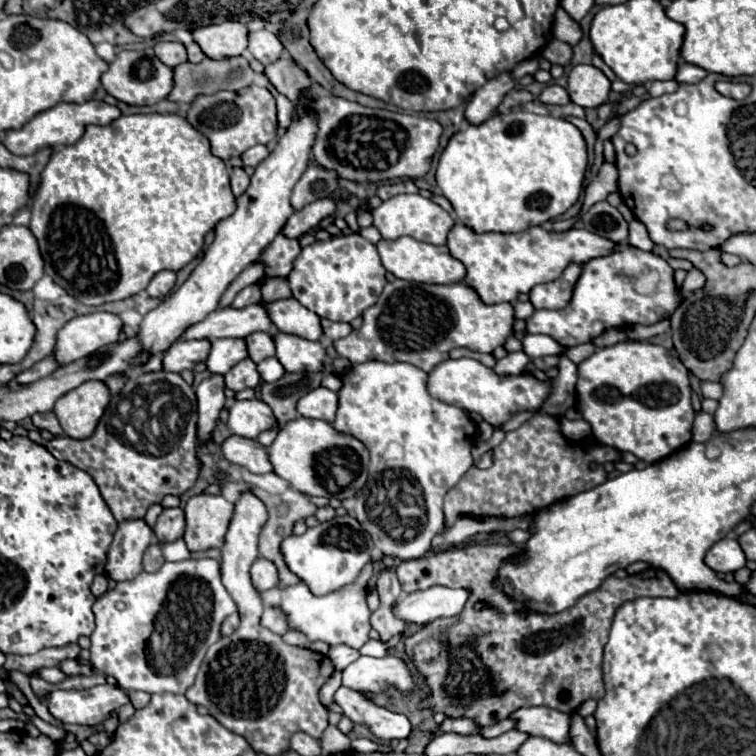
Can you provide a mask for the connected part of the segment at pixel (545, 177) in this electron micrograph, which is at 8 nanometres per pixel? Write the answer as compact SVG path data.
M517 109L455 133L439 157L435 179L461 225L475 233L519 233L565 213L581 195L585 169L587 147L575 125Z

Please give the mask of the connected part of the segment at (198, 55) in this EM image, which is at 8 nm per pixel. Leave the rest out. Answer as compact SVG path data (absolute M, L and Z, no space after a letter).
M183 35L183 43L185 43L185 47L187 47L187 61L189 63L199 63L205 55L203 55L203 51L197 47L197 43L193 43L191 39L189 39L189 35Z

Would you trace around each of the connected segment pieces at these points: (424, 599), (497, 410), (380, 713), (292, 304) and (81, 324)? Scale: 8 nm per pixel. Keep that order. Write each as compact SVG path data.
M429 587L425 591L403 595L397 601L397 607L393 609L393 613L407 623L427 625L435 619L459 615L467 599L469 599L469 589Z
M447 359L429 373L429 393L449 405L457 405L469 413L479 413L493 427L501 427L513 415L523 411L539 411L545 399L551 395L553 383L549 379L539 381L533 375L497 375L491 367L485 367L477 359Z
M341 687L335 693L335 701L341 705L345 717L349 717L353 723L367 725L371 733L383 741L405 739L411 735L411 723L403 713L381 707L359 691Z
M293 297L277 299L277 301L261 301L261 305L265 307L271 323L277 325L279 331L285 331L303 339L311 339L311 341L317 341L323 335L319 317L313 311L305 309Z
M91 313L75 317L57 333L53 357L61 367L69 365L85 355L91 355L97 351L97 347L115 343L119 339L121 327L121 317L113 313Z

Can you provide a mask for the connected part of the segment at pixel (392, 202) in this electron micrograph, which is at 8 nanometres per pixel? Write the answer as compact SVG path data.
M415 193L415 195L395 195L395 197L383 201L373 211L373 225L379 229L379 233L385 239L397 239L397 237L409 235L417 241L425 241L431 245L445 245L447 233L455 225L455 219L445 209L441 209L437 203L433 203L431 199Z

